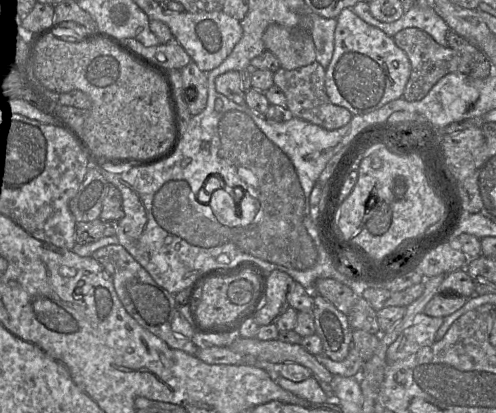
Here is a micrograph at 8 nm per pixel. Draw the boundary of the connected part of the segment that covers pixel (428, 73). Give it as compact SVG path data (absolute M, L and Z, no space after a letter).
M406 28L399 31L393 40L402 49L411 65L411 73L405 86L402 98L408 102L423 99L431 88L444 76L450 73L469 74L472 68L472 54L460 52L438 44L428 33L418 28Z

